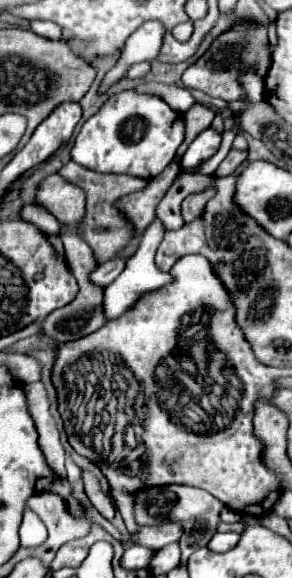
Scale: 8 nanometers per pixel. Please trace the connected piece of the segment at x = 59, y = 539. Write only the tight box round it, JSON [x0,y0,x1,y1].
[26,495,90,545]

